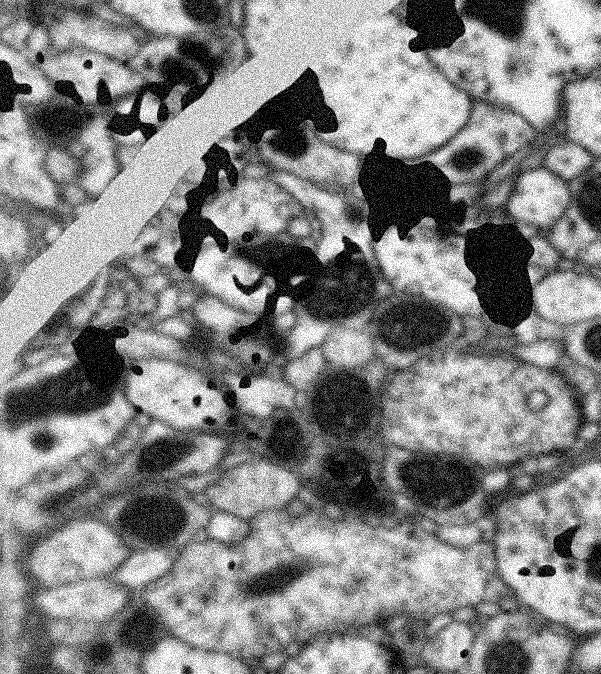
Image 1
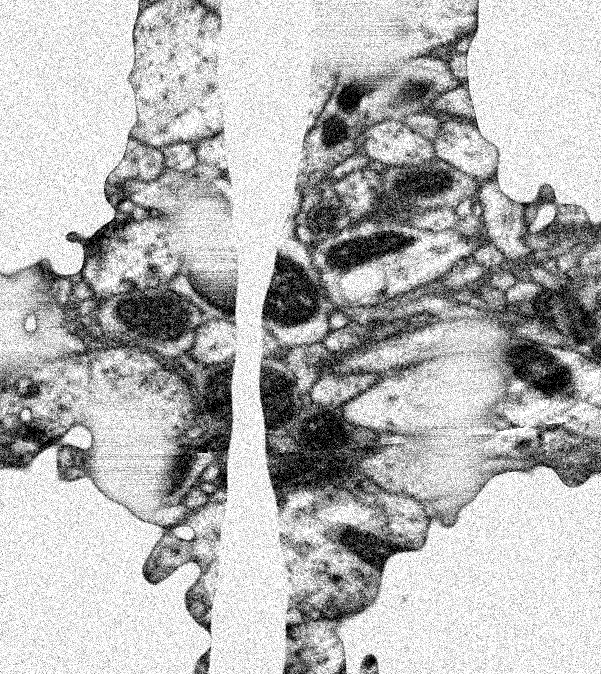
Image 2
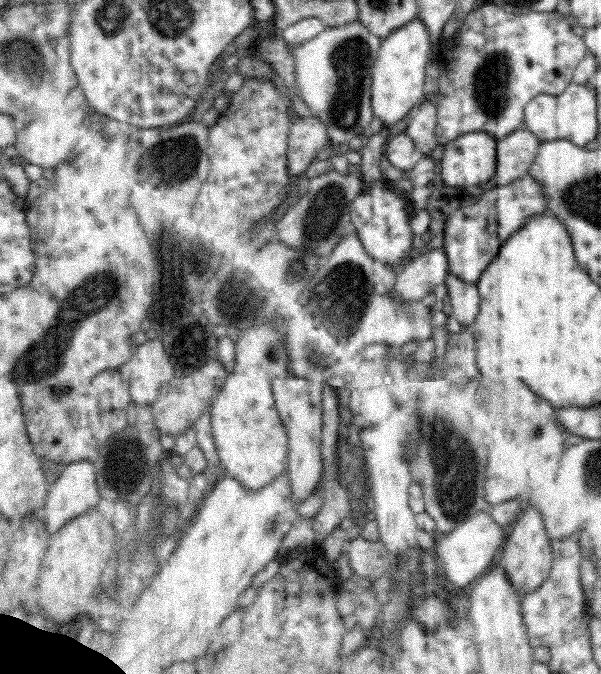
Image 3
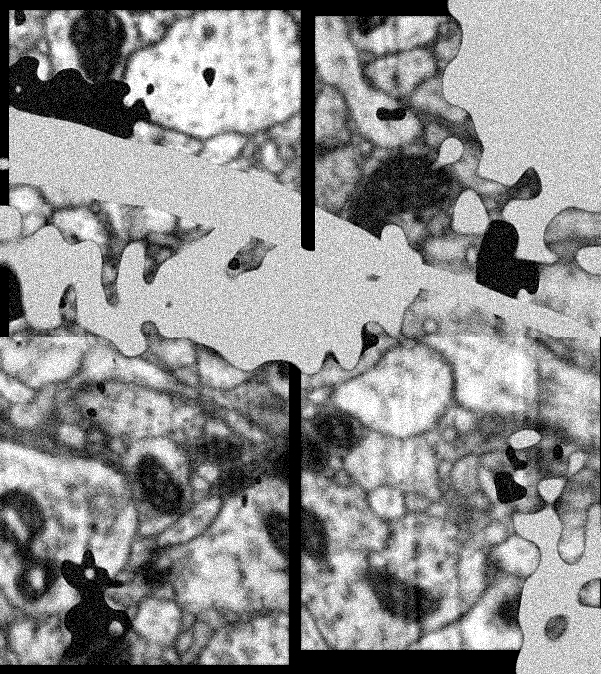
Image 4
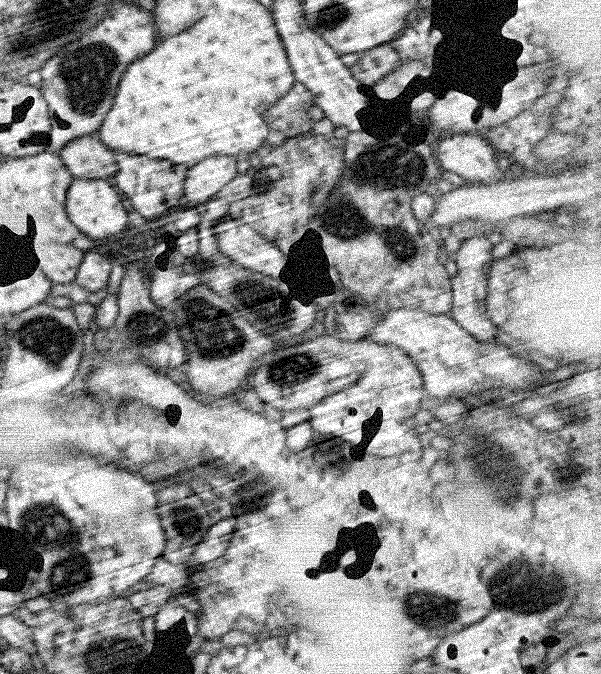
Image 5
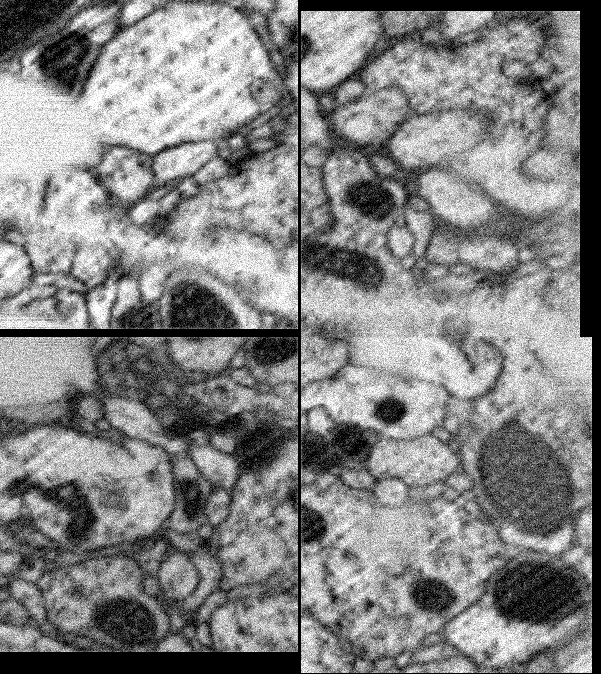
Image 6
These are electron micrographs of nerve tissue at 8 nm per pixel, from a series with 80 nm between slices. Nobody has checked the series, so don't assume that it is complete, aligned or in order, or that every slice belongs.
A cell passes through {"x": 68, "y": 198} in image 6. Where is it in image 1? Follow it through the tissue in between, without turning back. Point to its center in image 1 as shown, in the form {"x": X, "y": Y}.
{"x": 540, "y": 197}

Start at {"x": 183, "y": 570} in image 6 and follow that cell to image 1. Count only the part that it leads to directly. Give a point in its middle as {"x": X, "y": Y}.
{"x": 449, "y": 650}

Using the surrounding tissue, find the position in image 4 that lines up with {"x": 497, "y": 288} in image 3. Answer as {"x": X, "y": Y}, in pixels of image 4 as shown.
{"x": 207, "y": 119}

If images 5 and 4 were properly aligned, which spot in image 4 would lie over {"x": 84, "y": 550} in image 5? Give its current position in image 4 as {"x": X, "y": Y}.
{"x": 62, "y": 544}

